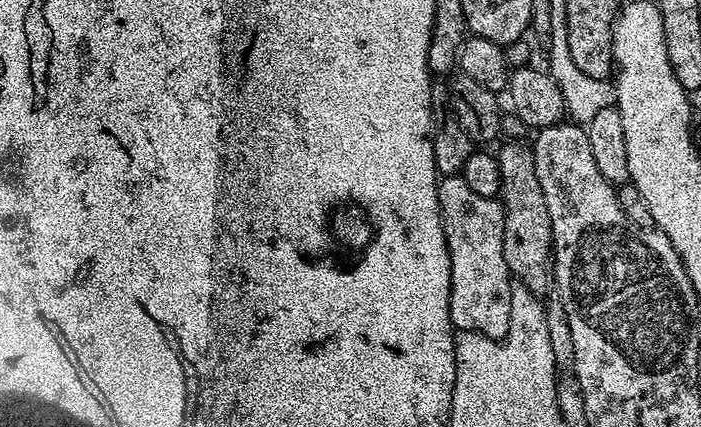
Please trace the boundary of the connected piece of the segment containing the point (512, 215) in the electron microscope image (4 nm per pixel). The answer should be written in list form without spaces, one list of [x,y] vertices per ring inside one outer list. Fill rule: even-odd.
[[[527,143],[504,144],[500,152],[495,153],[495,158],[500,175],[498,199],[504,205],[502,254],[506,258],[509,273],[523,287],[528,288],[540,298],[550,288],[550,269],[554,264],[554,253],[550,214],[546,210],[546,198],[542,195],[542,185],[538,183],[538,174],[534,170],[534,154]]]

